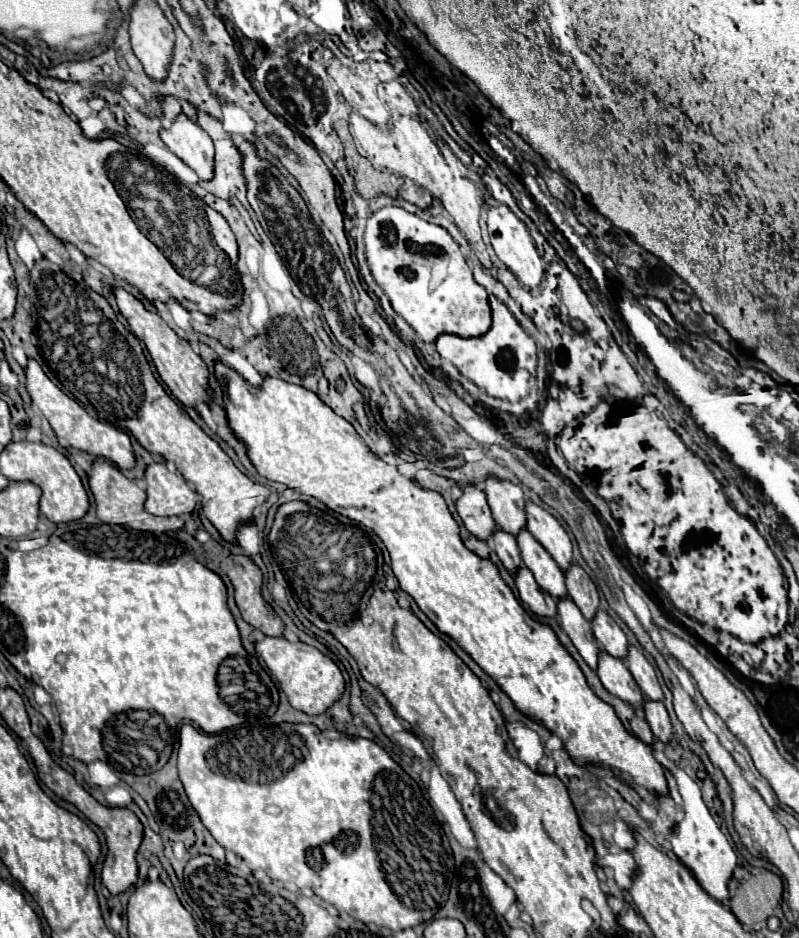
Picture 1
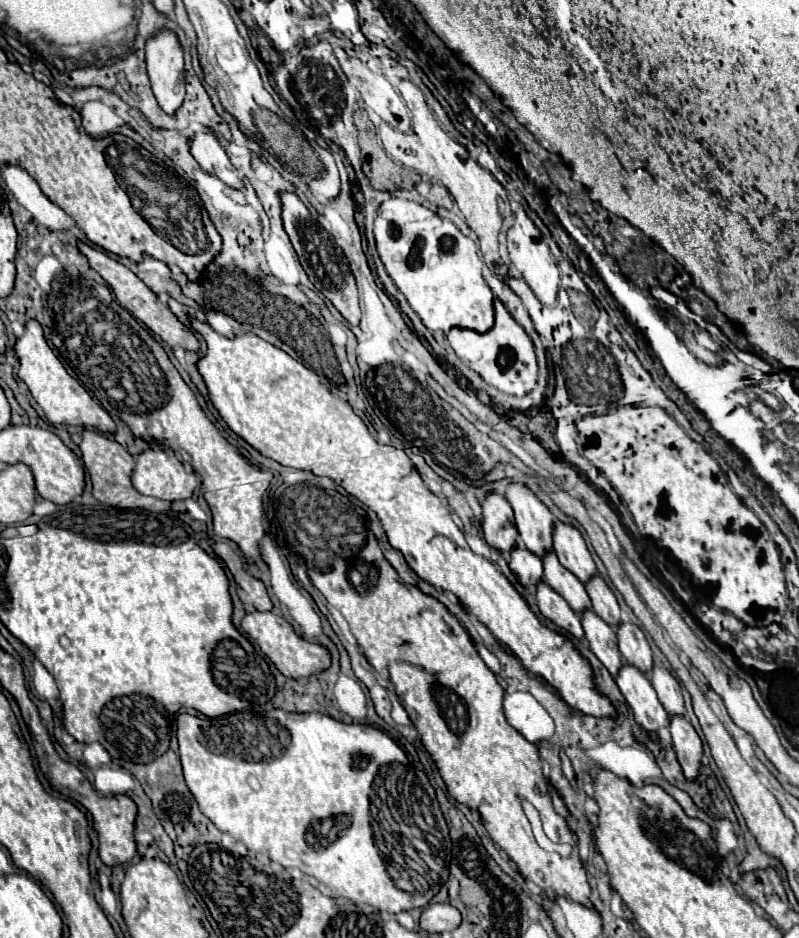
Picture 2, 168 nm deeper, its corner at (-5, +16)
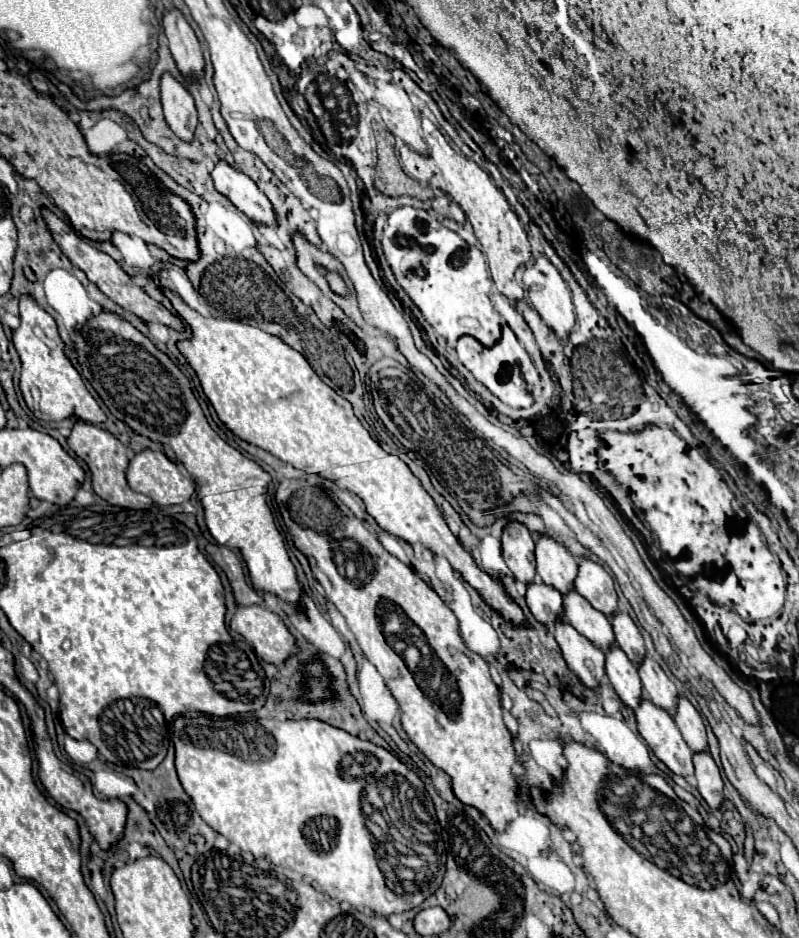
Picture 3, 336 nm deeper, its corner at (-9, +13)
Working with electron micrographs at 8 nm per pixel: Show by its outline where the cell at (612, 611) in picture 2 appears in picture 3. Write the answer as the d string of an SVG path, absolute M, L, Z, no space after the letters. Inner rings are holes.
M616 613L612 619L612 627L616 633L618 647L628 655L628 659L632 659L634 665L640 665L644 661L646 649L634 621L628 617L628 613Z

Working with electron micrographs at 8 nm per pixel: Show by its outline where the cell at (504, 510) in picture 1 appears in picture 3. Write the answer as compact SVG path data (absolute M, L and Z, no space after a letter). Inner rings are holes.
M540 537L536 541L536 571L546 585L566 595L574 589L576 567L576 559L564 545L556 543L550 537Z

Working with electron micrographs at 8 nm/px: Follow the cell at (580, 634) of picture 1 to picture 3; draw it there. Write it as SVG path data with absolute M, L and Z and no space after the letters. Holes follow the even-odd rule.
M612 647L610 651L606 651L606 675L622 703L630 709L636 709L640 705L640 699L644 699L642 681L638 675L638 667L624 655L620 647Z

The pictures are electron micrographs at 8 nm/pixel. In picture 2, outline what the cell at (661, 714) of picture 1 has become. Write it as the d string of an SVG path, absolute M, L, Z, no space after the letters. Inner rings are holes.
M670 716L670 736L674 744L676 758L688 780L694 780L702 760L702 740L684 716Z

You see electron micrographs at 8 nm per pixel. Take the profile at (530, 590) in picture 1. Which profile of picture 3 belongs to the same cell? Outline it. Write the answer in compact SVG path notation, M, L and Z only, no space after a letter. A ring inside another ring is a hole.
M558 619L554 625L554 639L562 649L562 657L568 669L582 681L584 687L596 691L602 681L606 681L604 653L562 619Z

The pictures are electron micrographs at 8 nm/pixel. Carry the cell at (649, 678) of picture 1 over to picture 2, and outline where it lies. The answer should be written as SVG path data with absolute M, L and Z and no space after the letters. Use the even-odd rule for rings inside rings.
M660 664L652 666L650 682L658 694L658 700L662 702L662 706L668 714L682 714L684 712L684 700L682 700L680 684L664 666L660 666Z

